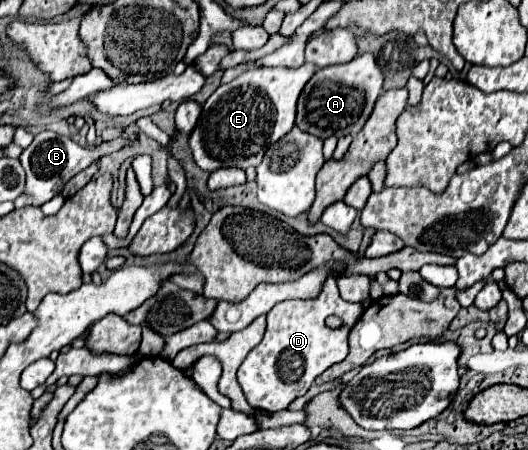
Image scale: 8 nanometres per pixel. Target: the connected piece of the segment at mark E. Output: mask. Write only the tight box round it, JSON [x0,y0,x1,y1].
[188,64,314,172]

